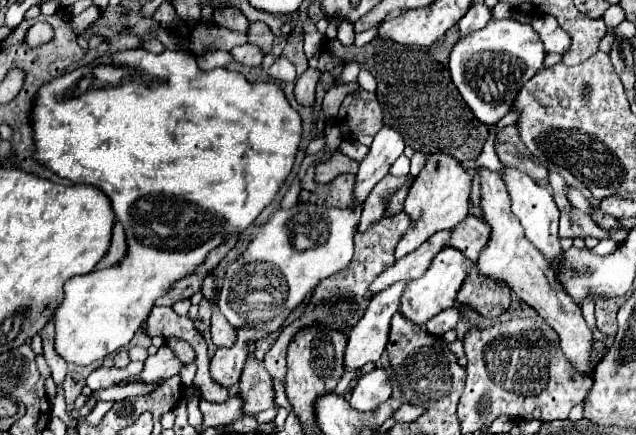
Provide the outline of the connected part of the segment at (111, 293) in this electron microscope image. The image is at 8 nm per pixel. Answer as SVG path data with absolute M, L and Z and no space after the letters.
M144 48L132 50L132 52L116 52L116 54L106 54L82 68L76 68L72 72L64 72L62 76L44 82L44 88L38 88L36 100L32 102L30 110L30 124L34 128L34 154L32 158L54 172L60 178L70 180L72 184L92 184L98 186L110 200L114 214L120 218L124 224L126 236L128 236L128 256L106 270L100 272L90 272L84 276L74 276L64 284L64 298L60 306L54 312L54 326L56 326L56 336L54 336L54 350L60 358L64 358L68 364L74 366L90 366L96 360L106 358L108 354L116 352L118 348L126 346L136 330L146 322L154 300L164 296L166 290L182 276L192 274L200 262L204 262L206 254L216 248L220 242L226 240L232 232L244 232L256 216L274 200L274 196L280 192L282 184L286 182L294 160L296 160L296 150L300 144L300 134L302 134L302 122L298 112L288 104L284 92L272 84L272 82L260 82L260 84L250 84L242 74L230 72L226 68L216 68L210 72L202 72L196 64L196 58L190 56L188 52L162 52L162 54L152 54Z

